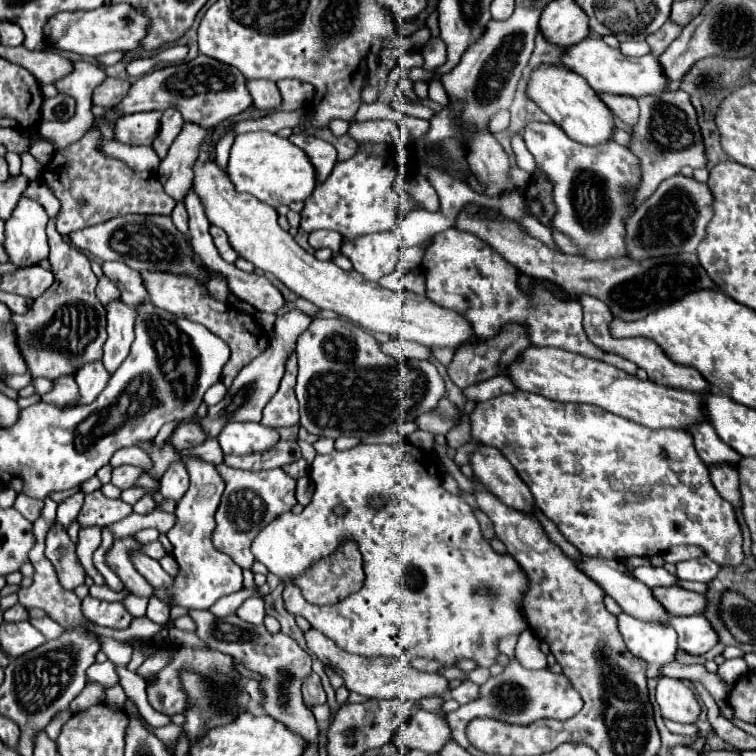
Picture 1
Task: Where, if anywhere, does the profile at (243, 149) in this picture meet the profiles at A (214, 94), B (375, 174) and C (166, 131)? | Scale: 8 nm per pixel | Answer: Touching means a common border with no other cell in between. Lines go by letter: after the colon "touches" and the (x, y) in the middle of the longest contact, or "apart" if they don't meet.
A: apart
B: touches (311, 194)
C: apart

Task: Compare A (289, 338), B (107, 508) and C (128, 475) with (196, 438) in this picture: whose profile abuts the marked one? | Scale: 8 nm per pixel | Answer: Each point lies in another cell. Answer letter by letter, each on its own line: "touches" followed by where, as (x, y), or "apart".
A: touches (201, 429)
B: apart
C: apart

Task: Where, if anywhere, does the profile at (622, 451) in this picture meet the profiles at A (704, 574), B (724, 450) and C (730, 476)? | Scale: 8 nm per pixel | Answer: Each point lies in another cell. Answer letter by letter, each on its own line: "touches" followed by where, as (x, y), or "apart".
A: touches (713, 560)
B: touches (695, 448)
C: touches (717, 489)

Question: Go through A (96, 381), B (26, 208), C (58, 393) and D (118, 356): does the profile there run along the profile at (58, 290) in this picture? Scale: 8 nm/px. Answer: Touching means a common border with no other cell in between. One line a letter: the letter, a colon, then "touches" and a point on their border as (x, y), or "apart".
A: touches (86, 364)
B: touches (47, 239)
C: touches (63, 376)
D: touches (106, 334)

